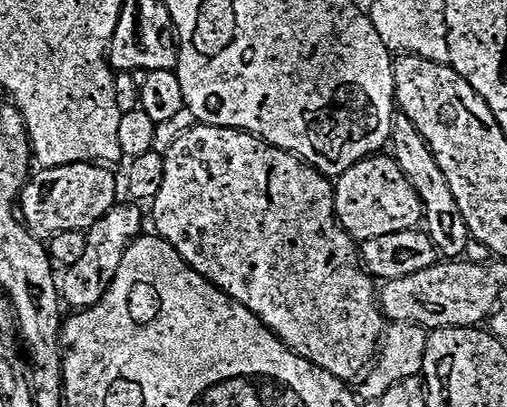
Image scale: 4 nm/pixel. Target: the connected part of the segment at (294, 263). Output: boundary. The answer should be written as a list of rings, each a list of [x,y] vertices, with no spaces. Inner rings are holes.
[[[192,123],[189,129],[182,130],[181,133],[169,143],[168,149],[165,148],[163,154],[166,172],[162,175],[162,187],[158,187],[158,195],[153,197],[150,202],[150,208],[152,208],[152,221],[156,224],[155,232],[163,237],[165,241],[169,241],[170,244],[176,248],[181,259],[184,260],[191,269],[198,271],[200,277],[204,277],[212,285],[219,287],[227,297],[232,298],[232,300],[238,302],[242,307],[249,309],[280,342],[294,350],[298,356],[305,357],[307,361],[312,361],[318,367],[330,371],[330,375],[334,375],[335,377],[349,379],[348,377],[357,376],[356,378],[359,378],[361,374],[369,368],[370,362],[375,358],[378,352],[380,338],[386,328],[386,318],[380,311],[377,286],[374,284],[373,278],[369,277],[367,271],[361,266],[357,242],[353,241],[351,235],[349,235],[337,222],[336,212],[334,211],[334,199],[332,198],[332,190],[334,188],[333,182],[325,177],[323,173],[319,173],[312,165],[304,164],[295,153],[287,153],[285,149],[279,149],[278,146],[272,145],[269,141],[263,141],[262,138],[257,137],[254,133],[245,133],[243,129],[231,129],[230,127],[222,127],[221,125]]]

